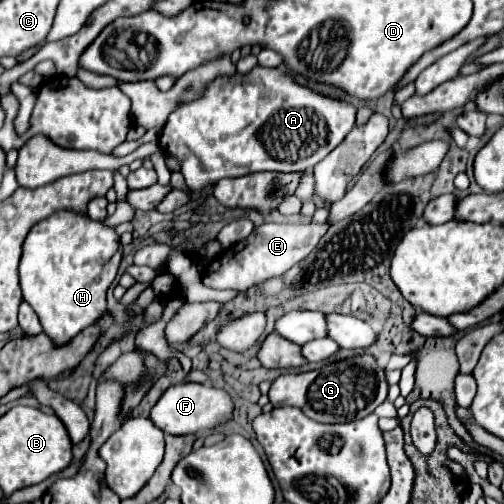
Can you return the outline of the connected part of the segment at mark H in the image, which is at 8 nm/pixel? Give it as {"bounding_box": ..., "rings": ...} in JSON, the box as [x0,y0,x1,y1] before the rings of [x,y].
{"bounding_box":[20,210,120,346],"rings":[[[66,210],[52,214],[50,218],[38,222],[30,230],[20,260],[20,284],[24,300],[38,314],[42,330],[54,342],[54,346],[68,344],[78,332],[96,324],[106,314],[106,290],[116,278],[120,264],[118,248],[120,248],[120,236],[104,222],[94,222],[88,216],[80,216]]]}

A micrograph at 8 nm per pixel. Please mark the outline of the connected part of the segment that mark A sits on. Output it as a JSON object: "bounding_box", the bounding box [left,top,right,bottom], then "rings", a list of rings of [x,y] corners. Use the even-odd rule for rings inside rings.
{"bounding_box":[160,66,356,190],"rings":[[[254,66],[246,76],[240,76],[238,72],[234,76],[218,76],[218,80],[212,80],[206,86],[206,92],[202,92],[198,100],[174,110],[160,136],[160,146],[163,151],[178,154],[188,188],[200,190],[222,178],[238,178],[252,172],[310,170],[344,140],[354,126],[354,118],[356,108],[350,102],[310,90],[308,86],[298,84],[290,72],[280,68]]]}

